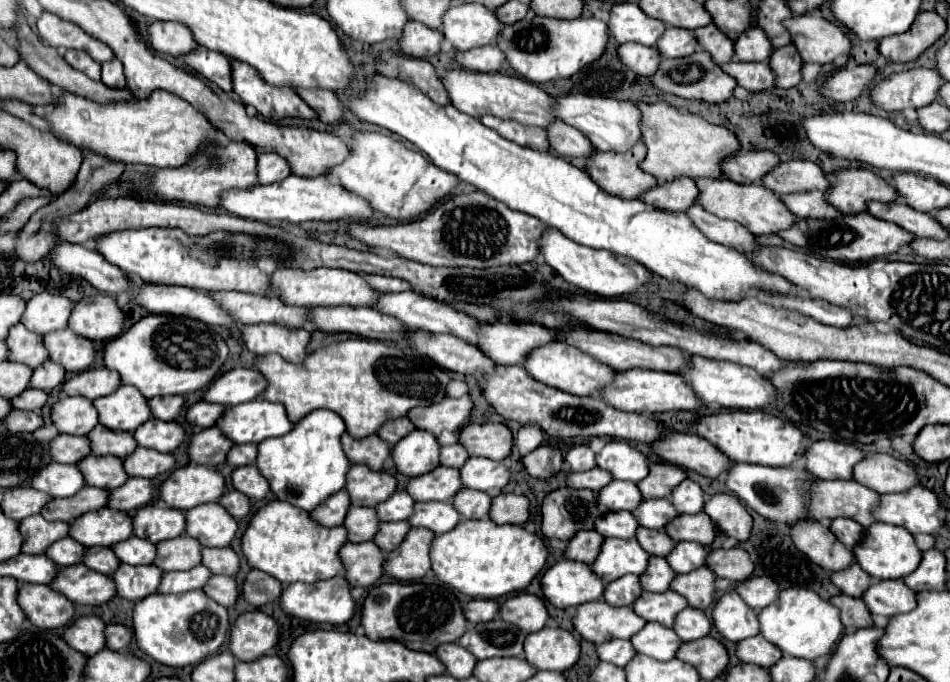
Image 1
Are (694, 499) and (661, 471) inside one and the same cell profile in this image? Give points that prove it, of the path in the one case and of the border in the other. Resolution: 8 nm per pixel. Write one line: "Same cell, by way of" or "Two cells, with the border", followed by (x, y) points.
Two cells, with the border (669, 497), (669, 495), (672, 493), (672, 490), (674, 490), (674, 488), (677, 488), (684, 480), (686, 480), (686, 478), (688, 478)

